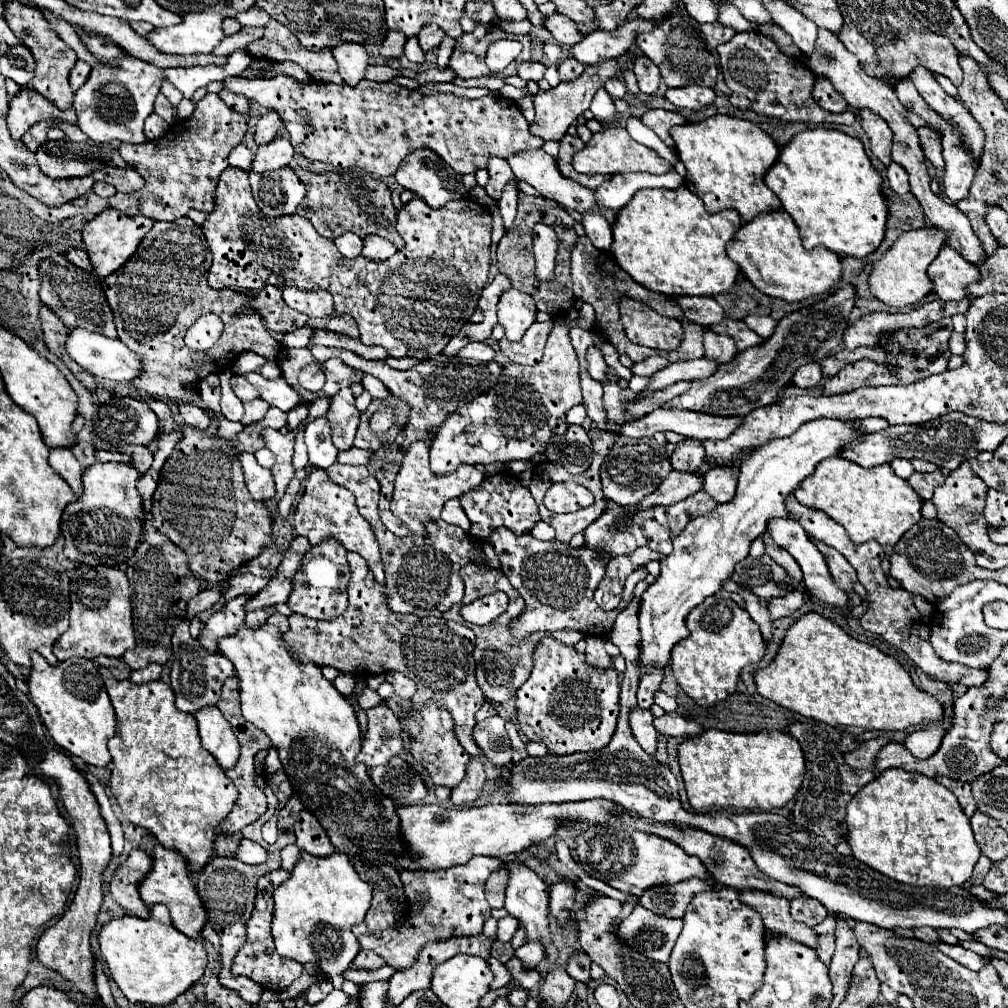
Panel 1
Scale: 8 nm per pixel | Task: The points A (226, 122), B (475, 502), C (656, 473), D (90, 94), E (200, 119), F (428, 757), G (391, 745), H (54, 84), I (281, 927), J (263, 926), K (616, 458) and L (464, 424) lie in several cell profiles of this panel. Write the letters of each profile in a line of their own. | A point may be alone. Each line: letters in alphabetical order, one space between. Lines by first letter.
A E
B
C K
D
F
G
H
I
J
L

